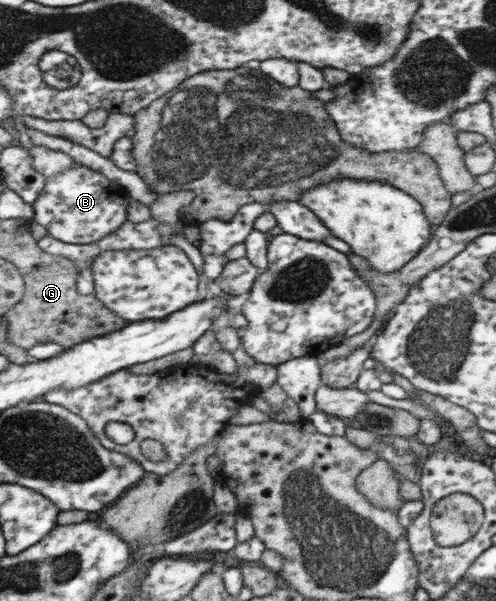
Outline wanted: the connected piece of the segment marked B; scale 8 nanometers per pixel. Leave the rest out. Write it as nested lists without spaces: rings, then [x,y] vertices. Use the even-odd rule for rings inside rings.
[[[84,165],[48,176],[48,183],[31,204],[32,221],[47,229],[54,239],[72,244],[96,242],[118,229],[127,219],[128,198],[117,183]]]

